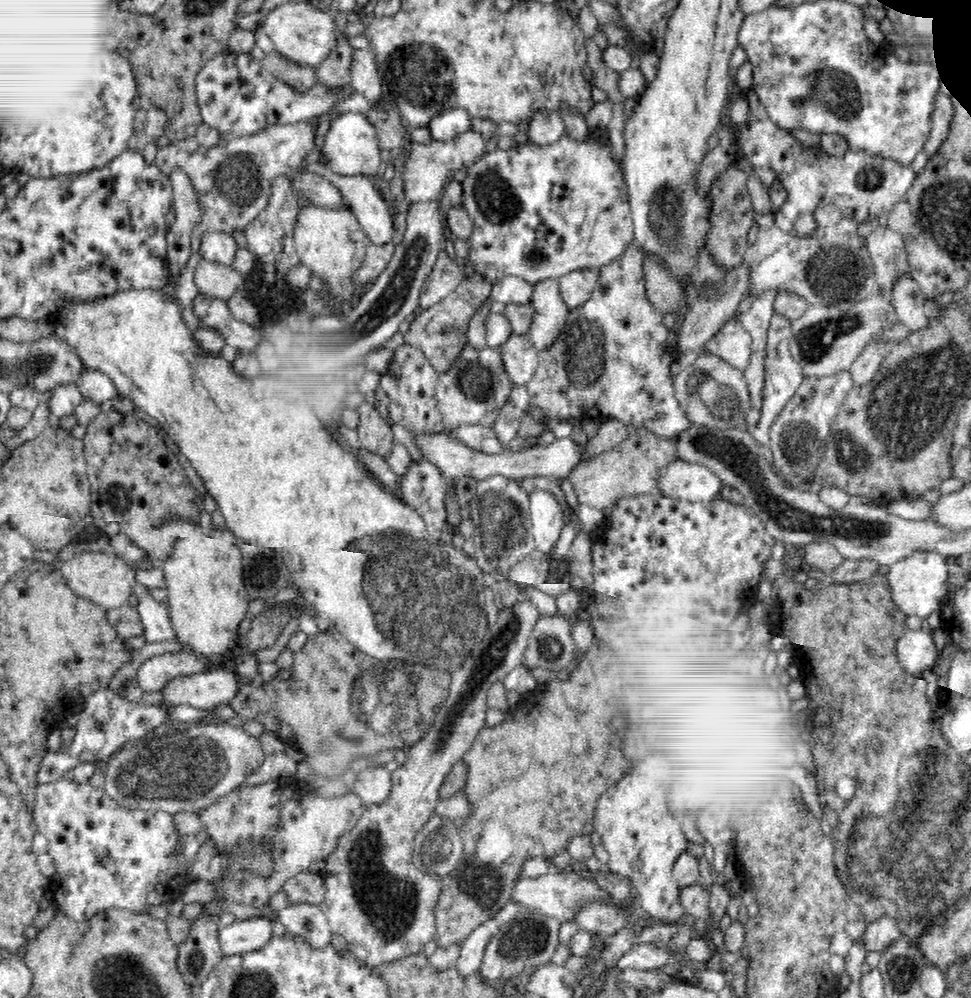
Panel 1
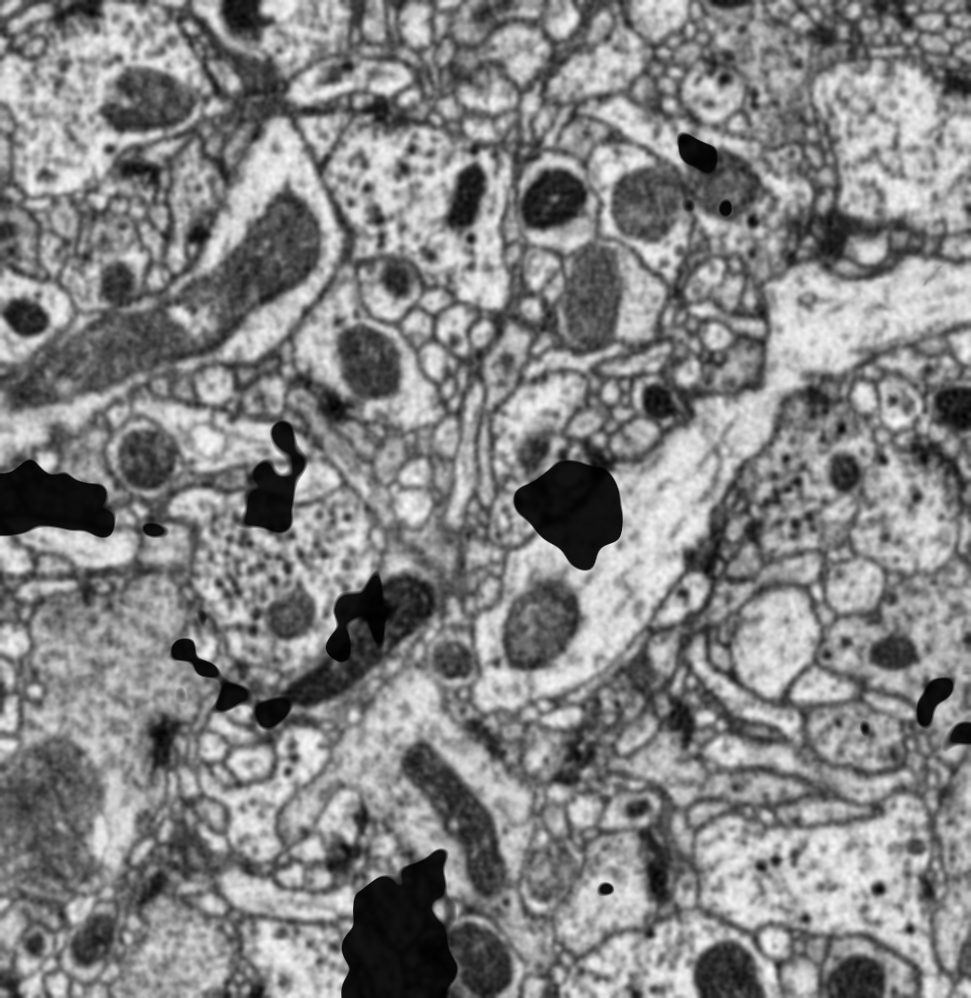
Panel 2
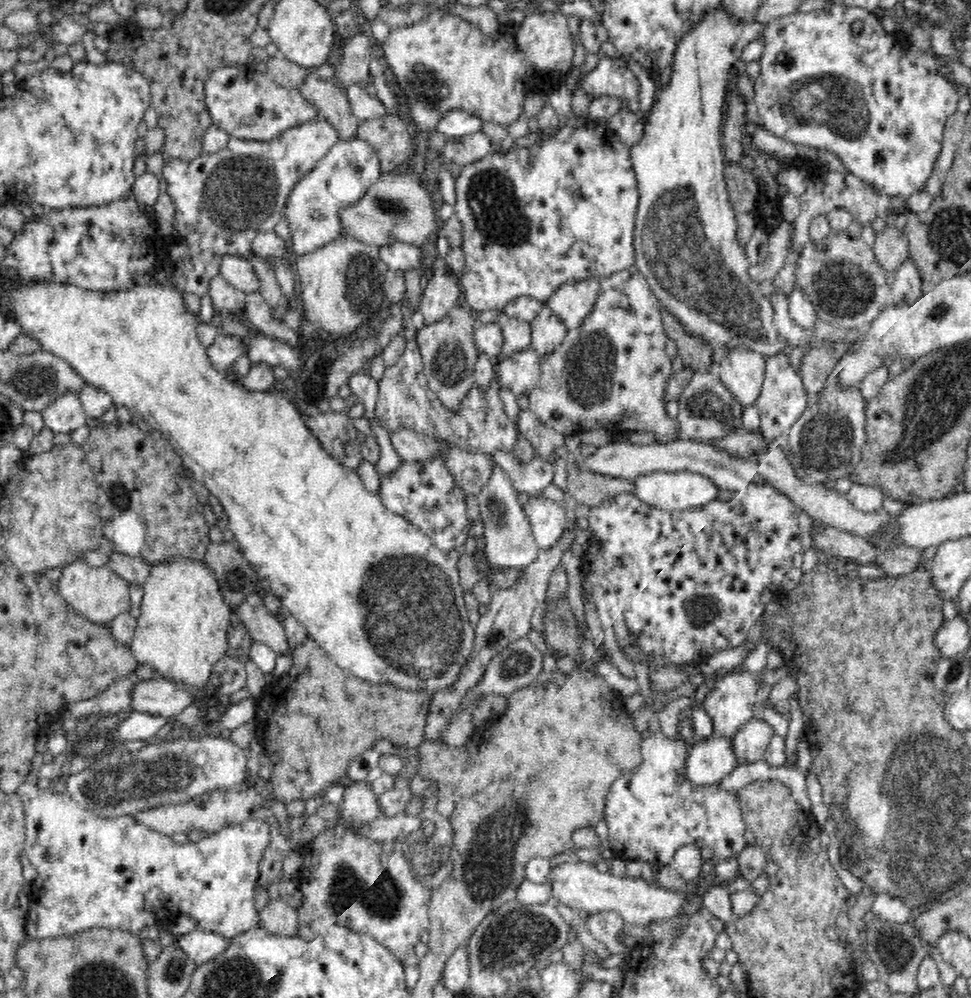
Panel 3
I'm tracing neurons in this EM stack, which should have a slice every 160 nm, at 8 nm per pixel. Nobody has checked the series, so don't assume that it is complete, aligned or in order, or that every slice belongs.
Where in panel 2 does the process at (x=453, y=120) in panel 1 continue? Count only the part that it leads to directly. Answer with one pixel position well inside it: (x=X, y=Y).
(x=484, y=94)

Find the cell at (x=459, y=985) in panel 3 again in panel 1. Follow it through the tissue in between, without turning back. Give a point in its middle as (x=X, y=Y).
(x=474, y=947)

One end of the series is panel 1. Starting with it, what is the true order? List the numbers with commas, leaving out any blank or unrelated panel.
1, 3, 2

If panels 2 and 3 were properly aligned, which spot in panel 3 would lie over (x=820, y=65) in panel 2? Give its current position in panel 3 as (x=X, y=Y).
(x=141, y=74)

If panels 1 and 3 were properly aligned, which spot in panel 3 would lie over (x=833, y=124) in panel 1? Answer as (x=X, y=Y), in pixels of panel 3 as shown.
(x=837, y=135)

